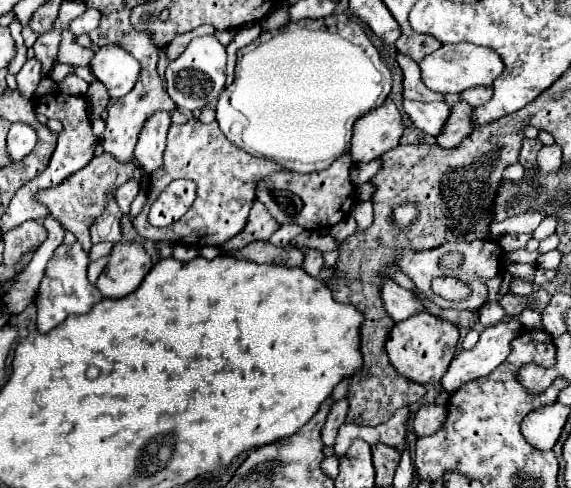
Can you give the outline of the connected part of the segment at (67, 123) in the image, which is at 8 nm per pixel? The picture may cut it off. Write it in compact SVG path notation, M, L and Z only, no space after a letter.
M52 93L52 95L44 95L40 99L36 99L36 113L44 113L48 119L59 119L64 125L60 137L58 137L58 145L56 151L46 167L44 173L40 173L36 179L28 181L16 195L34 195L40 189L46 187L54 187L58 183L62 183L68 175L72 175L74 171L78 171L80 167L84 167L90 157L94 157L94 149L98 145L98 141L92 135L92 125L90 125L90 115L86 109L86 101L84 97L74 97L74 95L64 95L64 93Z

